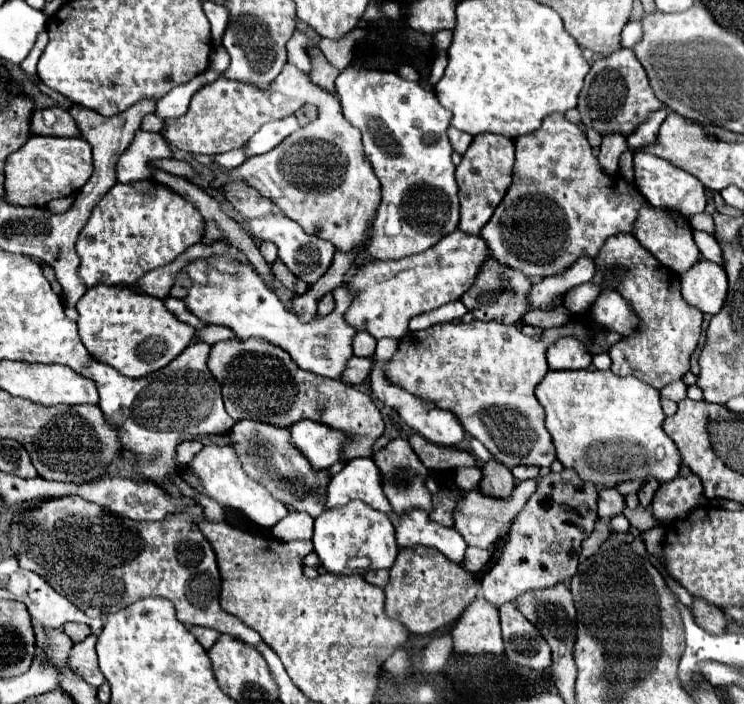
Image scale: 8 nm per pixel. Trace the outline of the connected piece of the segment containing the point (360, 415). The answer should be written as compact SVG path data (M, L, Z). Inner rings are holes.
M233 338L233 340L213 344L207 364L209 364L211 374L223 388L225 410L235 422L257 420L257 422L273 424L277 428L289 428L301 420L321 422L333 430L341 430L347 436L347 444L341 450L341 462L349 462L353 458L363 458L363 456L373 458L373 444L383 436L383 420L381 420L377 406L373 404L373 400L367 394L353 390L349 384L345 384L341 380L329 380L329 378L305 372L305 370L297 368L297 364L291 360L291 356L285 350L273 346L265 340L255 340L255 338L251 338L251 340Z

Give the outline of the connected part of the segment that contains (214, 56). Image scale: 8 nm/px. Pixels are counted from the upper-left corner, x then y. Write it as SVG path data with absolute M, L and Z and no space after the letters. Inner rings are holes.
M219 46L219 48L215 48L213 52L211 52L211 64L209 64L209 68L211 70L217 70L217 72L223 72L227 66L229 66L229 54L227 54L227 50L223 48L223 46Z

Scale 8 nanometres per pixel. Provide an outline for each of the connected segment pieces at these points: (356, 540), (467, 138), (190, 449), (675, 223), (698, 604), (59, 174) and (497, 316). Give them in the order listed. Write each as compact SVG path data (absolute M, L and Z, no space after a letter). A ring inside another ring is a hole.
M353 500L345 506L327 508L319 518L315 518L315 534L313 534L313 546L321 560L321 566L329 574L345 574L347 560L367 556L371 560L371 568L391 568L399 546L395 540L395 528L387 514L381 514L373 508L369 508L361 500Z
M449 128L447 130L447 134L449 134L449 142L451 142L451 146L455 148L455 152L459 152L459 154L465 154L465 150L469 148L469 144L471 144L471 134L465 134L465 132L459 132L457 128Z
M187 440L183 442L179 448L177 448L177 460L183 464L183 462L189 462L199 450L203 448L203 444L199 440Z
M643 206L637 214L635 226L633 226L633 236L645 246L663 266L671 268L673 272L681 274L689 270L697 260L701 260L701 252L693 242L693 228L685 218L673 218L665 210L655 208L655 206Z
M697 598L693 602L691 612L695 616L695 622L703 630L707 630L709 634L723 634L723 630L725 630L725 614L717 606L713 606L713 604Z
M31 136L5 162L5 194L17 206L45 206L53 198L71 196L81 190L93 172L91 146L83 138Z
M491 256L491 258L487 258L483 262L473 286L461 296L461 302L473 314L475 320L481 320L481 322L497 320L501 324L515 324L531 308L529 306L529 298L527 298L531 286L533 286L533 282L529 280L529 276L521 274L521 270L513 270L511 266L505 266L505 264L497 262Z

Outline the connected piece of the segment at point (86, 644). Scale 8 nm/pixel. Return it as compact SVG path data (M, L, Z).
M91 634L89 638L85 638L83 642L73 646L71 658L69 658L69 666L83 676L91 686L101 686L105 676L101 674L99 666L97 666L97 652L95 652L95 644L97 644L97 636Z

